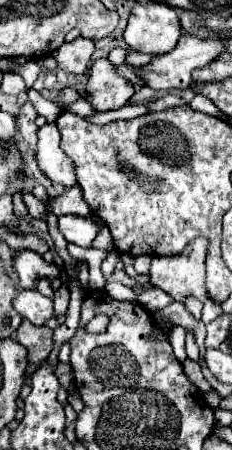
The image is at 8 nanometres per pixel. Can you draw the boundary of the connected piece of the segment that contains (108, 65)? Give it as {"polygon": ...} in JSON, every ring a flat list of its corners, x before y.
{"polygon":[[108,58,96,60,90,68,86,98,98,112,118,110,132,98,132,82,120,76]]}

